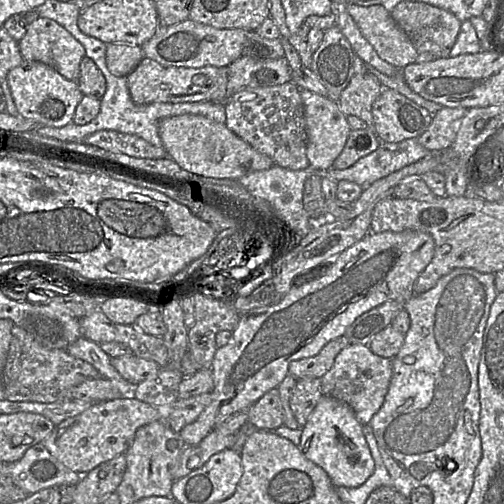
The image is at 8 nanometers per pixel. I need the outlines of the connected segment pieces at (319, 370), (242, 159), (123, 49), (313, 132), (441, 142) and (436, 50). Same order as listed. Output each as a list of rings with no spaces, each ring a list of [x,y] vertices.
[[[342,335],[327,343],[317,355],[291,362],[288,373],[297,380],[321,378],[330,370],[338,353],[349,344],[348,339]]]
[[[185,114],[163,118],[158,123],[158,133],[168,156],[182,169],[196,175],[215,179],[239,179],[274,165],[271,158],[258,152],[225,124],[201,115]]]
[[[109,43],[106,47],[106,66],[117,77],[127,77],[145,58],[140,46],[126,43]]]
[[[301,89],[300,94],[305,110],[306,155],[309,160],[309,167],[318,170],[328,170],[341,153],[351,128],[347,122],[346,115],[341,111],[336,101],[305,89]]]
[[[464,107],[440,108],[432,115],[427,129],[417,137],[418,142],[430,151],[447,149],[453,143],[467,110]]]
[[[402,1],[395,5],[390,15],[408,36],[418,53],[429,52],[436,58],[449,57],[461,26],[461,21],[452,13],[423,2]]]

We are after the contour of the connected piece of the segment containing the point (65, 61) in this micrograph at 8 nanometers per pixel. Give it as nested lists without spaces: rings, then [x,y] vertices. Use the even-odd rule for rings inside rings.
[[[39,17],[30,23],[26,34],[18,42],[24,61],[42,62],[55,69],[64,78],[77,82],[80,75],[80,63],[86,56],[84,46],[56,21]]]

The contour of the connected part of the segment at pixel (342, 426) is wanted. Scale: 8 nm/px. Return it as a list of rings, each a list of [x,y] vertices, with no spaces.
[[[323,395],[301,431],[299,449],[308,460],[328,474],[336,488],[358,487],[374,472],[375,463],[363,433],[363,425],[346,403]]]

